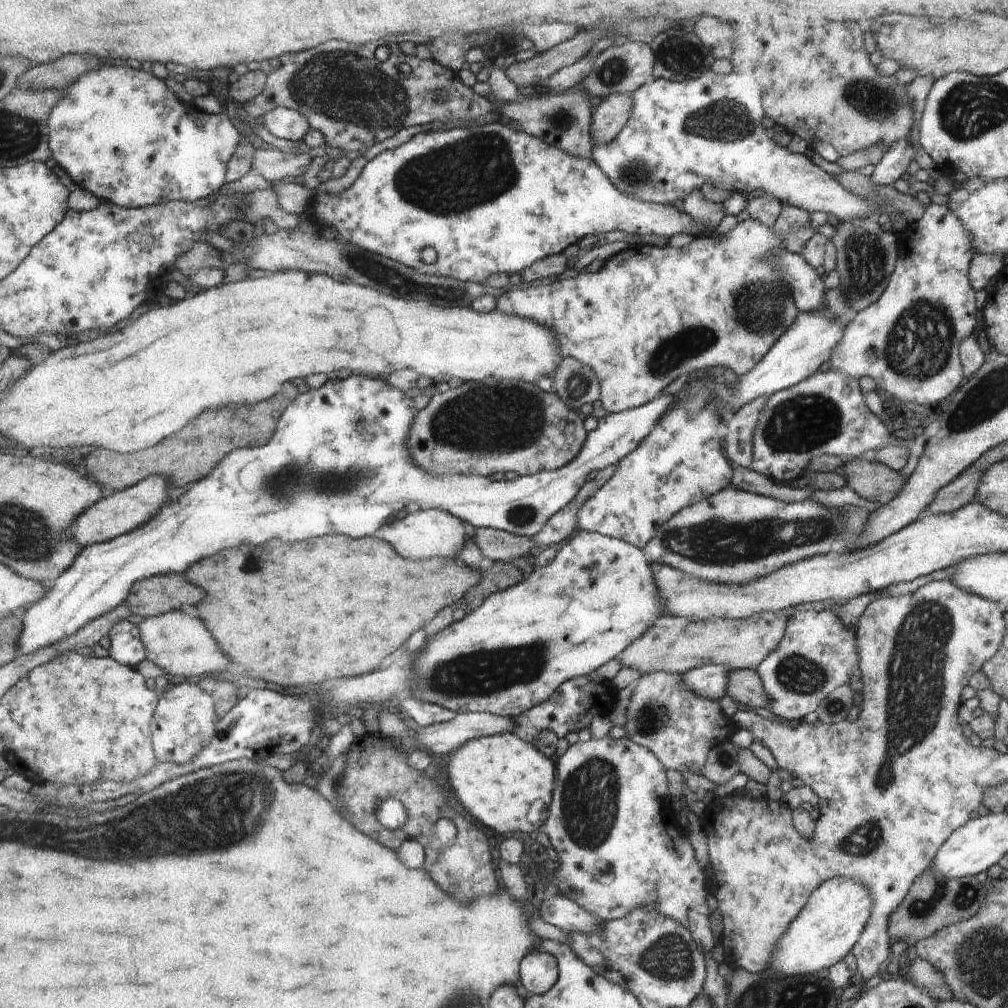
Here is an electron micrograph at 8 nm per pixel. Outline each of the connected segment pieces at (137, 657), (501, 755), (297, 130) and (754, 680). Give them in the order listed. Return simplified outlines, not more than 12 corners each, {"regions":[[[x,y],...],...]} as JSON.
{"regions":[[[136,623],[110,631],[109,657],[136,668],[149,658]],[[504,732],[449,755],[446,780],[500,834],[546,822],[557,770]],[[278,106],[264,117],[276,138],[303,140],[309,120],[290,107]],[[755,669],[731,670],[727,695],[750,708],[773,700]]]}

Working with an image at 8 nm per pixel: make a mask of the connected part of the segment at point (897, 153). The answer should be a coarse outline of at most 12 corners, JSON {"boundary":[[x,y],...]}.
{"boundary":[[910,136],[883,155],[869,177],[892,185],[911,168],[916,150]]}

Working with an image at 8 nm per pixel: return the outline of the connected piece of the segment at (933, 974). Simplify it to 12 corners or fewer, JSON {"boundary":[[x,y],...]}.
{"boundary":[[917,957],[908,978],[935,993],[938,1002],[954,1000],[944,976]]}

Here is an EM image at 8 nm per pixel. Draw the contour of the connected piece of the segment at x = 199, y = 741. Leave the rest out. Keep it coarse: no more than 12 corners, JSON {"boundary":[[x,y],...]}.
{"boundary":[[199,683],[167,689],[153,724],[157,758],[188,764],[219,734]]}

